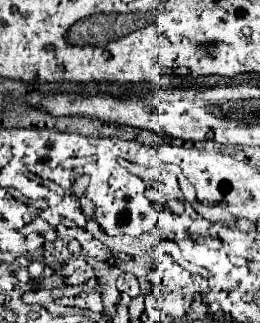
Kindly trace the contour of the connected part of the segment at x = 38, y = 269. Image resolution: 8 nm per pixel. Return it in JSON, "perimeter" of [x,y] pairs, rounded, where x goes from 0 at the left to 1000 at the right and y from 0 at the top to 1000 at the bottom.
{"perimeter":[[[146,799],[127,808],[127,836],[108,836],[119,858],[138,858],[138,864],[162,864],[162,858],[192,858],[204,845],[200,830],[173,824],[158,802]]]}

